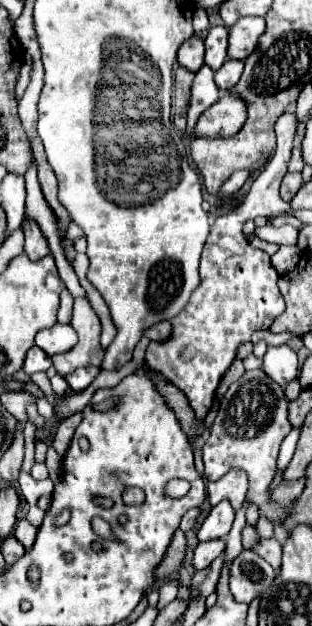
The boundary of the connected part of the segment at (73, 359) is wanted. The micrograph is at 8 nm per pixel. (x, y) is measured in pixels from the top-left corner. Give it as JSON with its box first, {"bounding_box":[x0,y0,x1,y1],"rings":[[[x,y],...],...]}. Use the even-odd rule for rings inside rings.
{"bounding_box":[52,298,104,376],"rings":[[[84,298],[74,300],[74,314],[70,326],[78,334],[78,344],[70,352],[52,358],[56,372],[62,376],[68,376],[70,372],[82,366],[90,366],[94,356],[96,356],[96,366],[100,366],[104,360],[104,350],[100,346],[100,318],[96,316],[88,300]]]}

